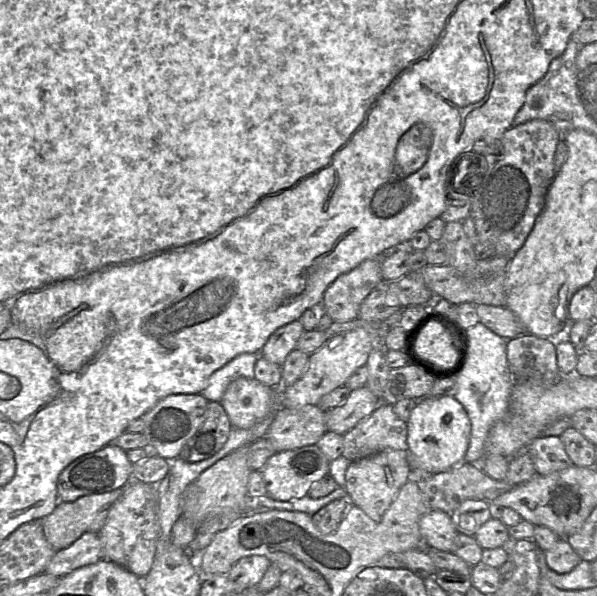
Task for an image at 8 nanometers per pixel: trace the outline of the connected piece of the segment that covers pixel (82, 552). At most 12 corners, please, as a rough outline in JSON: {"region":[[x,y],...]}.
{"region":[[99,533],[56,551],[45,573],[63,577],[101,559]]}

